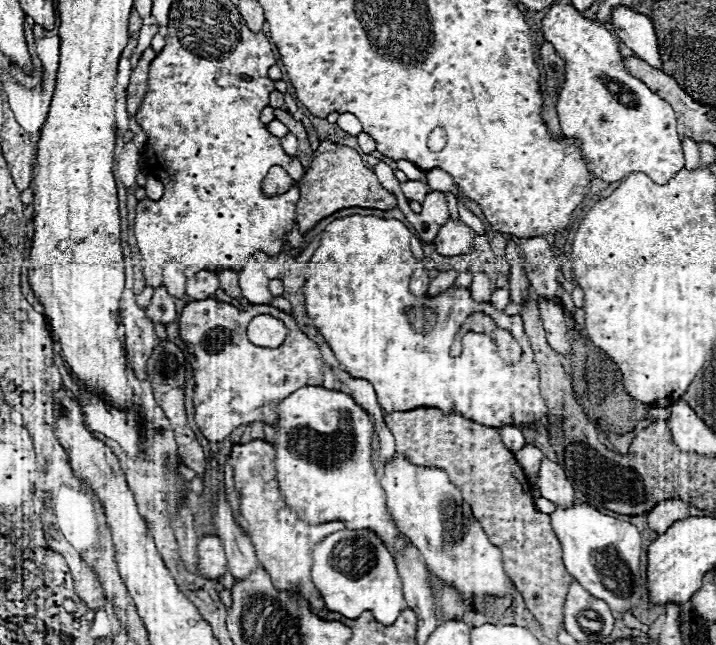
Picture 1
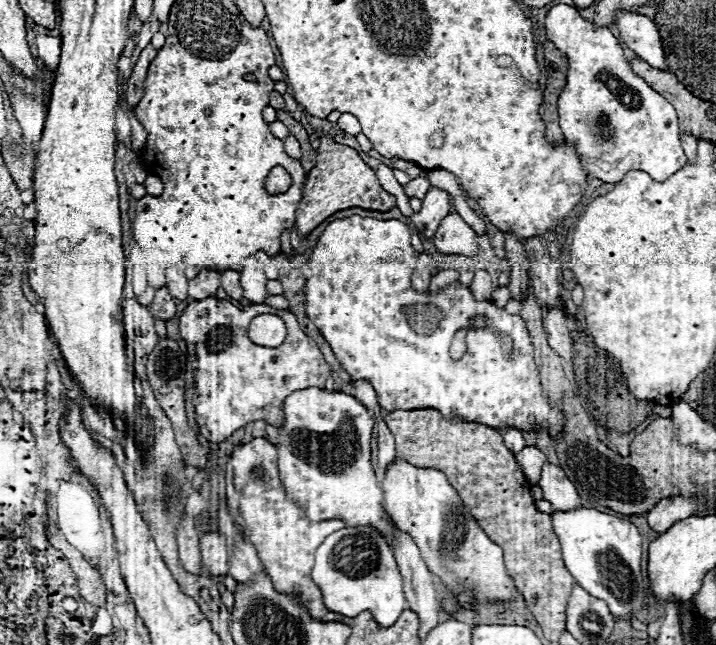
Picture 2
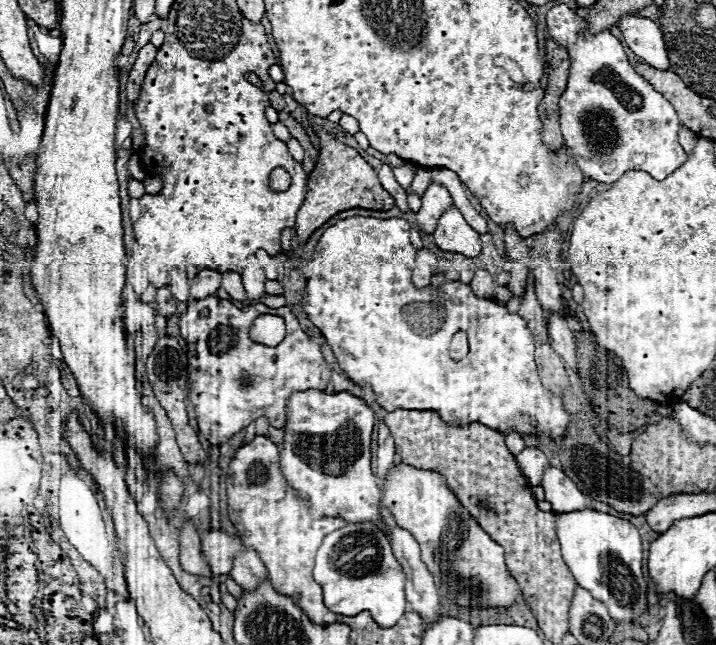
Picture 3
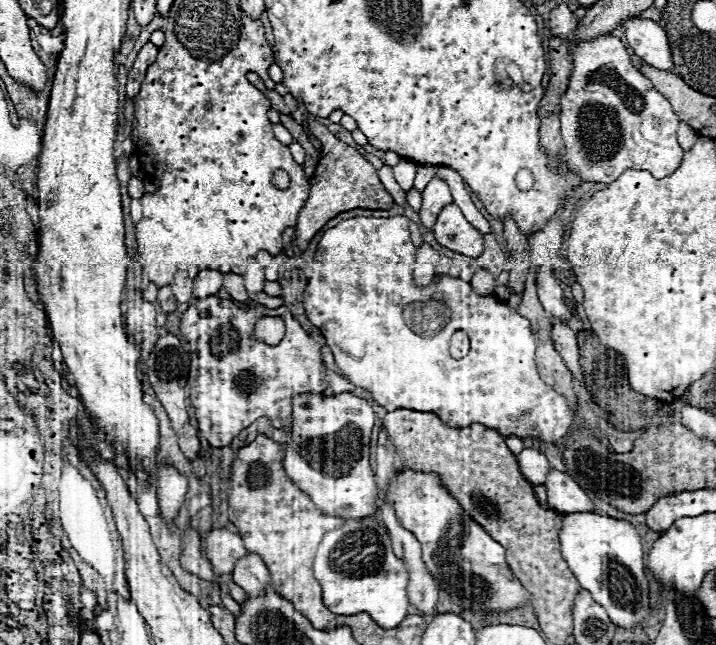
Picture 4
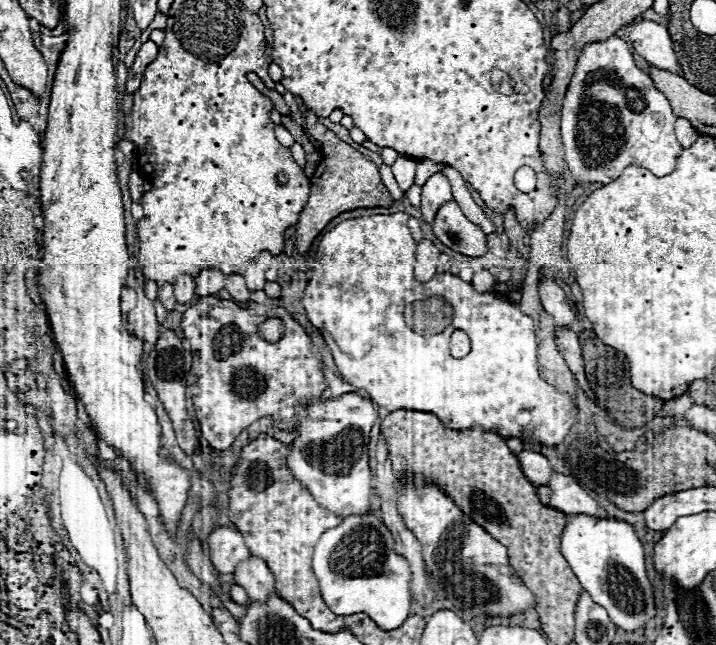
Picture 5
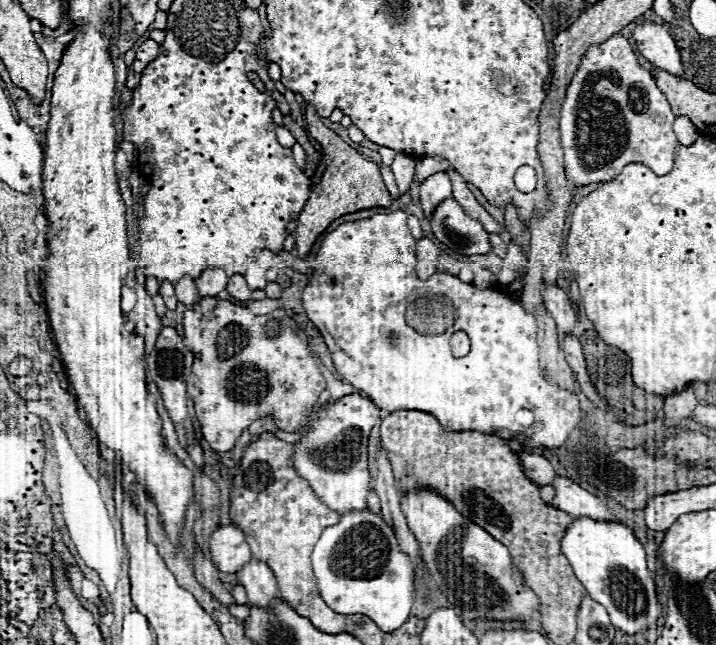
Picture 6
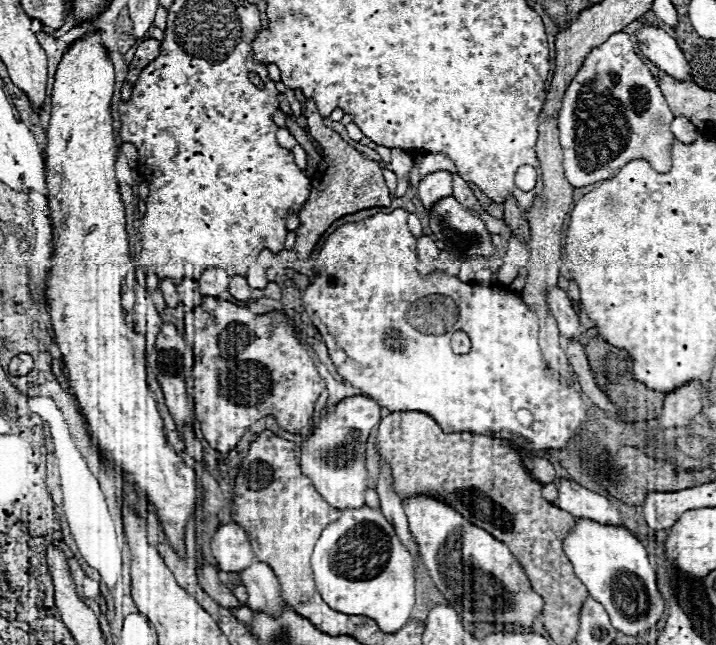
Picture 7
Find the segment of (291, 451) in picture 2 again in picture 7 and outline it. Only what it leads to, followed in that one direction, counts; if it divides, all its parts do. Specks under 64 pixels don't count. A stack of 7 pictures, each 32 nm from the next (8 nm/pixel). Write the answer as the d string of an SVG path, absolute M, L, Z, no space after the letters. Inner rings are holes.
M352 396L342 400L332 412L322 416L316 432L302 442L300 466L302 472L312 480L322 498L338 508L360 508L364 506L366 492L366 438L370 430L380 422L382 406L370 396Z

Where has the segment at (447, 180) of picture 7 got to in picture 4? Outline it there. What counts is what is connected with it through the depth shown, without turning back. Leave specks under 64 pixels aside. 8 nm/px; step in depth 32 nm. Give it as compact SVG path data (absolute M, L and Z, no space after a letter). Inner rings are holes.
M434 176L422 190L422 208L420 208L422 226L432 228L438 218L438 212L450 202L452 202L452 196L450 196L448 184L438 176Z

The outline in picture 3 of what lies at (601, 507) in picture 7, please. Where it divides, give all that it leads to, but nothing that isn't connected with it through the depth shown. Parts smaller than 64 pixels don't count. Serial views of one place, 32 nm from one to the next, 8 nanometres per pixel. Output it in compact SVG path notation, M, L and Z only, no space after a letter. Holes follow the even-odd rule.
M548 466L544 472L542 488L546 492L546 500L552 504L554 512L576 512L590 508L586 496L580 488L558 468Z

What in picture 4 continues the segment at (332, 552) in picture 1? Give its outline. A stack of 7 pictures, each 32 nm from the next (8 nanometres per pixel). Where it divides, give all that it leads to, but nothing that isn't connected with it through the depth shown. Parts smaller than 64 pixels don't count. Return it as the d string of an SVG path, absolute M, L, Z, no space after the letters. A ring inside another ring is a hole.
M376 518L346 520L344 526L326 532L314 558L314 576L322 586L324 604L340 616L368 612L384 628L396 628L408 614L408 570L392 552L392 540Z

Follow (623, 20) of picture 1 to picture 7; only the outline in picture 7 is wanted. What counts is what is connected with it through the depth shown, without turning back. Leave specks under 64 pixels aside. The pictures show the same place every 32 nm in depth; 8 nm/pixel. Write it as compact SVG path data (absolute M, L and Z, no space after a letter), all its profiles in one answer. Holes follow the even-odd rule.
M644 26L642 30L636 32L638 44L642 54L654 62L664 74L672 76L674 80L688 80L690 78L690 66L678 48L676 40L668 36L662 28L656 26Z

